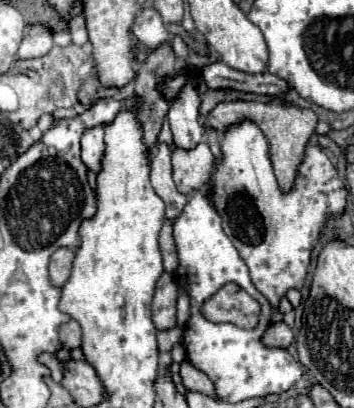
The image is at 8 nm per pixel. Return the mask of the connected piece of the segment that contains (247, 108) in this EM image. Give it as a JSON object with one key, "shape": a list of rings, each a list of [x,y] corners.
{"shape":[[[277,96],[271,102],[247,102],[247,100],[243,100],[243,102],[221,102],[209,114],[205,126],[217,128],[223,132],[225,126],[229,126],[229,122],[239,122],[241,118],[253,118],[253,122],[257,122],[257,125],[265,132],[265,136],[269,140],[269,148],[271,148],[271,162],[273,162],[273,172],[277,176],[277,182],[279,182],[281,190],[289,190],[289,186],[293,184],[293,178],[297,176],[297,166],[301,164],[303,150],[305,150],[309,138],[315,134],[317,114],[313,110],[307,110],[307,108],[289,106],[289,104],[285,104],[283,98]]]}

